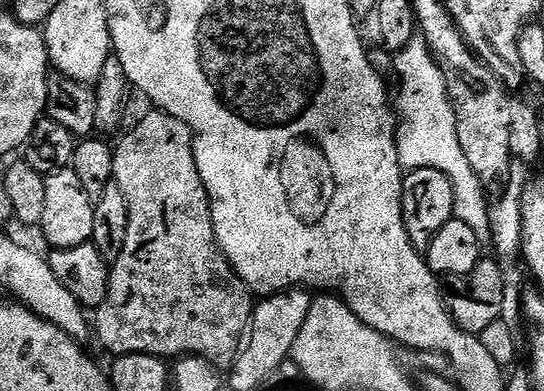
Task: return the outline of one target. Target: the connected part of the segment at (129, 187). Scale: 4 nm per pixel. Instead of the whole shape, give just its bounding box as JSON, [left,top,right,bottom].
[96,109,255,365]

